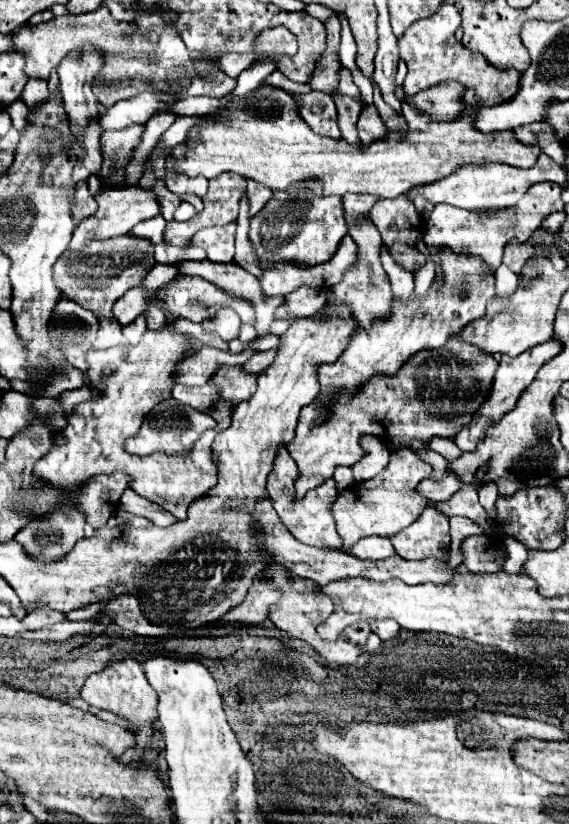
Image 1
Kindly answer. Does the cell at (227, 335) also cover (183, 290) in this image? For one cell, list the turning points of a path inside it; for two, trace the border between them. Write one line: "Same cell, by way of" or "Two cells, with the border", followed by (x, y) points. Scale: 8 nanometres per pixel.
Two cells, with the border (202, 322), (206, 321), (207, 319), (212, 319), (216, 315), (216, 312), (219, 312), (221, 309), (233, 309), (240, 316), (240, 319), (244, 324)

